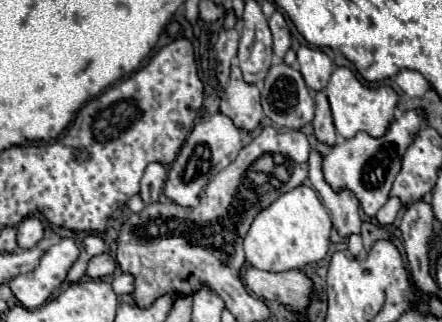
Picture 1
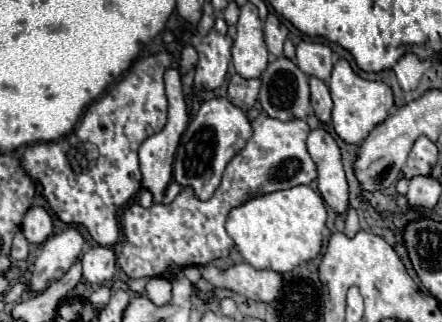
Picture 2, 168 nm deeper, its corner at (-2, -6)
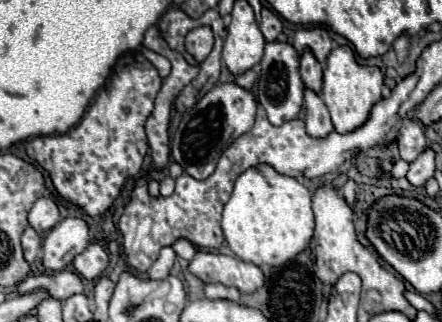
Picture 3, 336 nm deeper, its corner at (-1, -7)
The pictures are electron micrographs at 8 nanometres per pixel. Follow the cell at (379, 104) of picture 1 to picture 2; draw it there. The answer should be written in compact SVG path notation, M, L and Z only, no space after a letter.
M343 58L333 66L329 90L333 98L331 126L337 132L337 136L349 144L359 144L363 138L367 138L369 132L387 118L389 108L393 106L393 92L385 82L359 78L349 66L349 62Z

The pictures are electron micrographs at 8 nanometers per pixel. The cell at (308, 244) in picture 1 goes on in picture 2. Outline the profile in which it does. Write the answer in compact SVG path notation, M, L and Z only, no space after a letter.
M293 186L287 190L277 190L269 194L259 194L255 198L249 198L247 202L235 206L225 222L227 234L233 238L235 248L241 252L243 260L259 270L273 270L273 272L291 272L297 264L313 260L323 246L323 228L327 220L327 210L323 204L323 198L311 188L311 186Z

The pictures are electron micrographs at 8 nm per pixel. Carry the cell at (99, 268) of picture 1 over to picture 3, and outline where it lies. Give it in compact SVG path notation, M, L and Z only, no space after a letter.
M90 243L80 255L74 257L72 265L74 269L78 271L78 275L82 275L84 279L98 279L98 275L102 275L106 271L110 263L110 257L108 257L108 251L98 245L98 243Z

